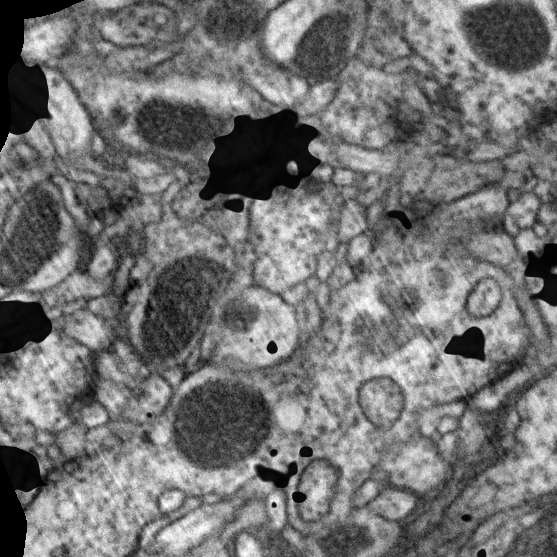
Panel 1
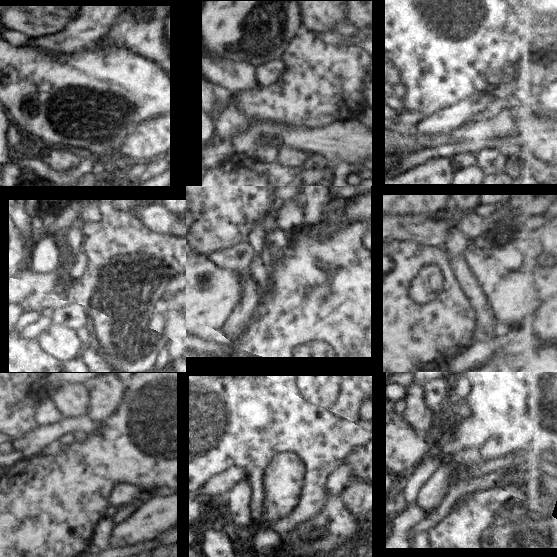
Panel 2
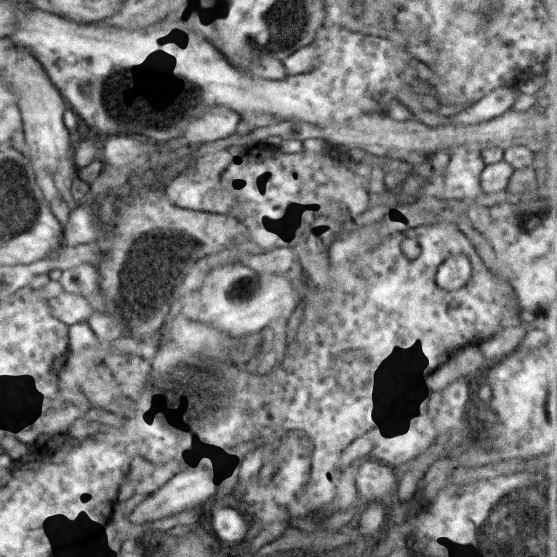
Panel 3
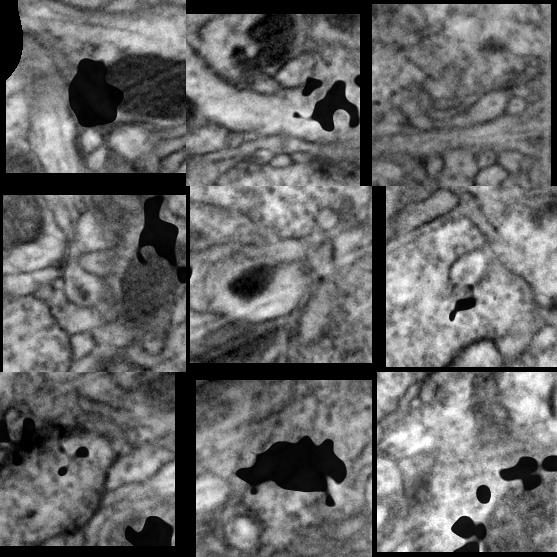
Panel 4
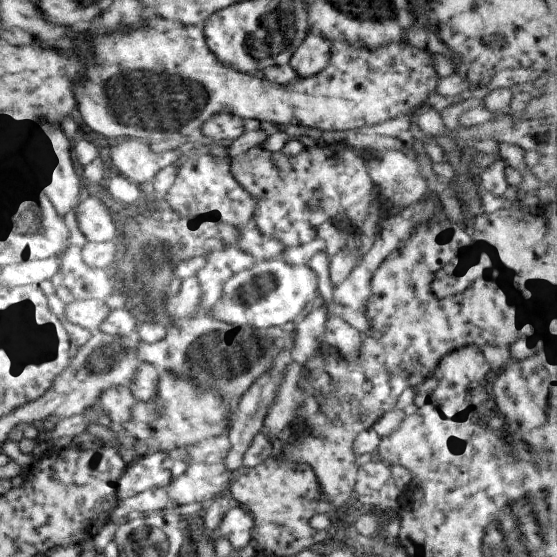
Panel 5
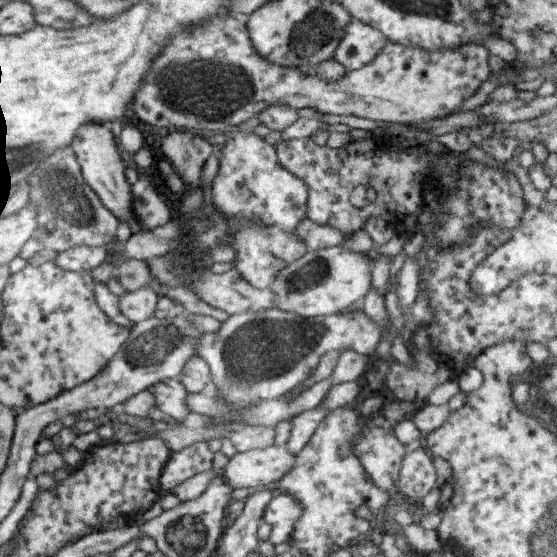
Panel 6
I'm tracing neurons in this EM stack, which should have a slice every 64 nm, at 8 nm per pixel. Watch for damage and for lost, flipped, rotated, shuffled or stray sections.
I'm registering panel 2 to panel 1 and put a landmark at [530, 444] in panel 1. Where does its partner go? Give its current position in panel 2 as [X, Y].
[481, 409]

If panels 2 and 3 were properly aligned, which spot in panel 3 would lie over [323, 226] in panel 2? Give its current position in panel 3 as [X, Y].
[362, 234]

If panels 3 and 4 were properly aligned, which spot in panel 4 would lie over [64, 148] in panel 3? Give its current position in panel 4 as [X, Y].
[70, 135]

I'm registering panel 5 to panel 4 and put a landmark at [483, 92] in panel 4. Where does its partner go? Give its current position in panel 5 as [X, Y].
[489, 88]

